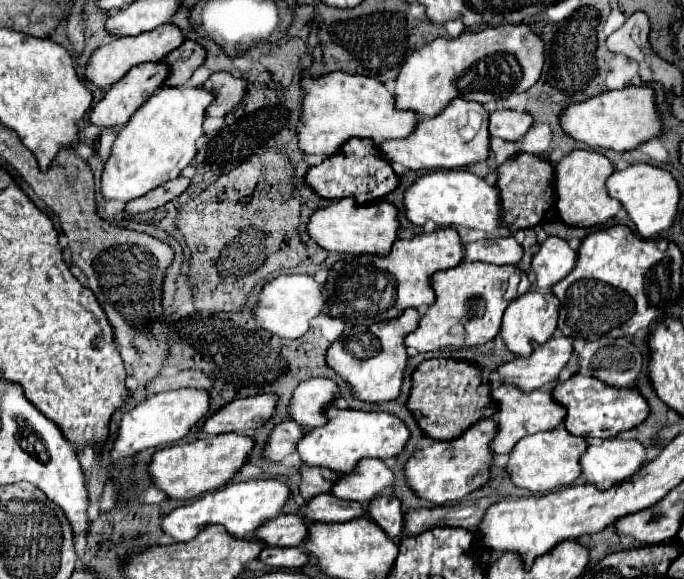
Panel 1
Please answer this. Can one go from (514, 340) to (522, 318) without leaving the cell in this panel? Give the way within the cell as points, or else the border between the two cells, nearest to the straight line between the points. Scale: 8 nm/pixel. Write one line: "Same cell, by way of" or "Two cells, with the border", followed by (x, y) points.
Same cell, by way of (517, 341)

